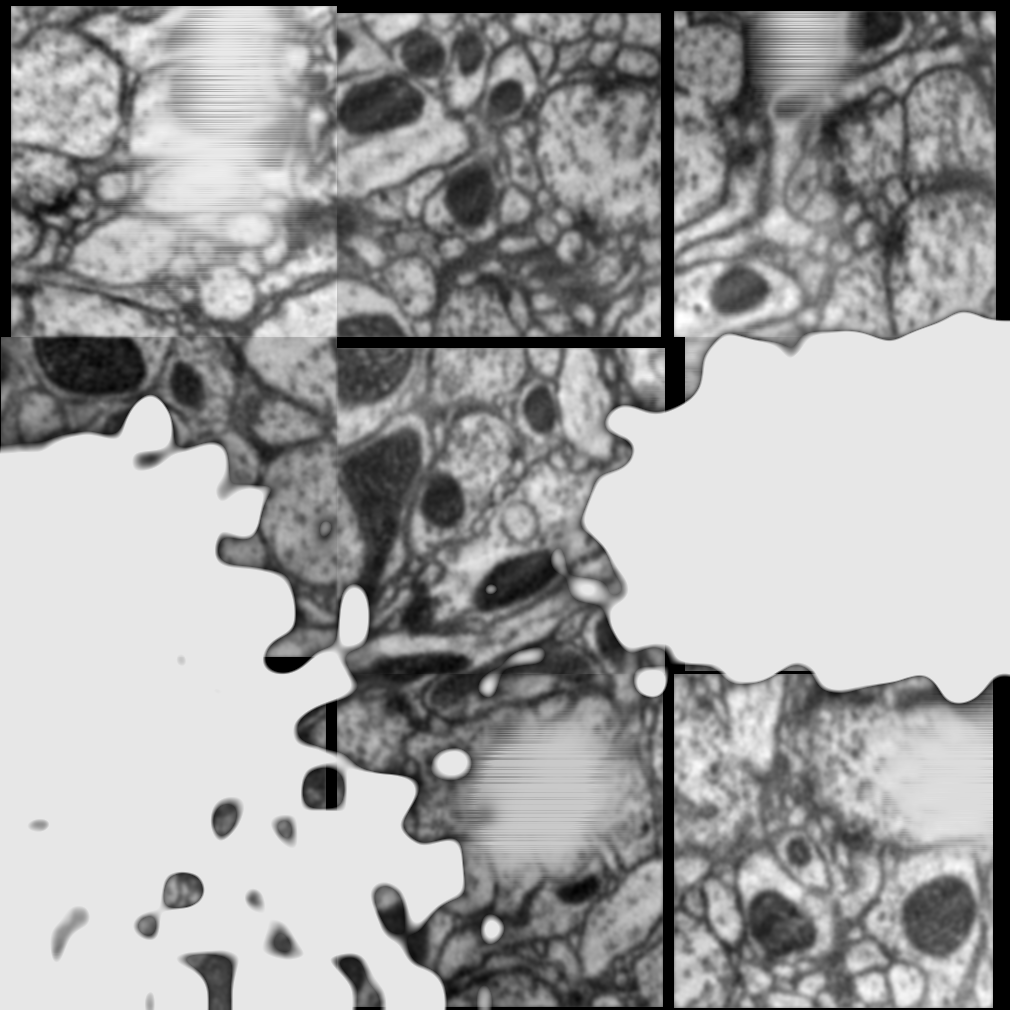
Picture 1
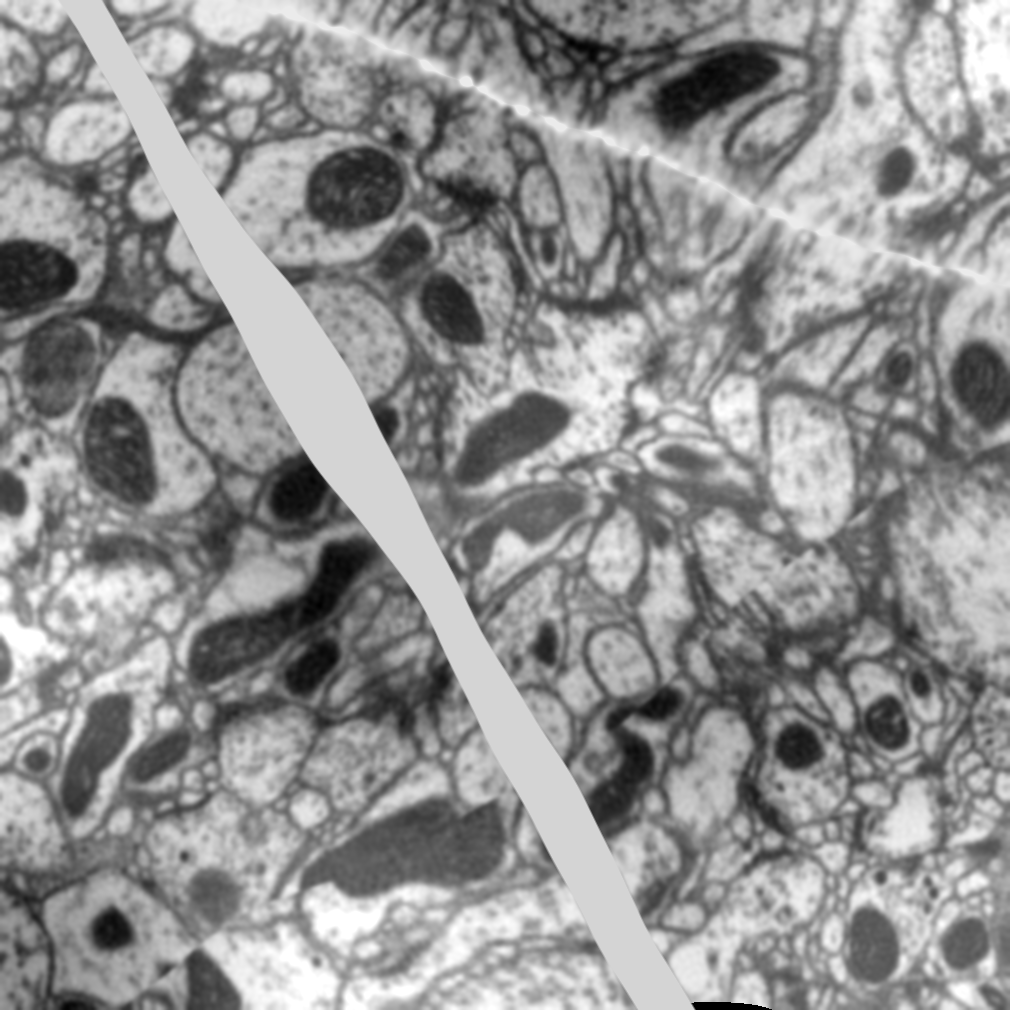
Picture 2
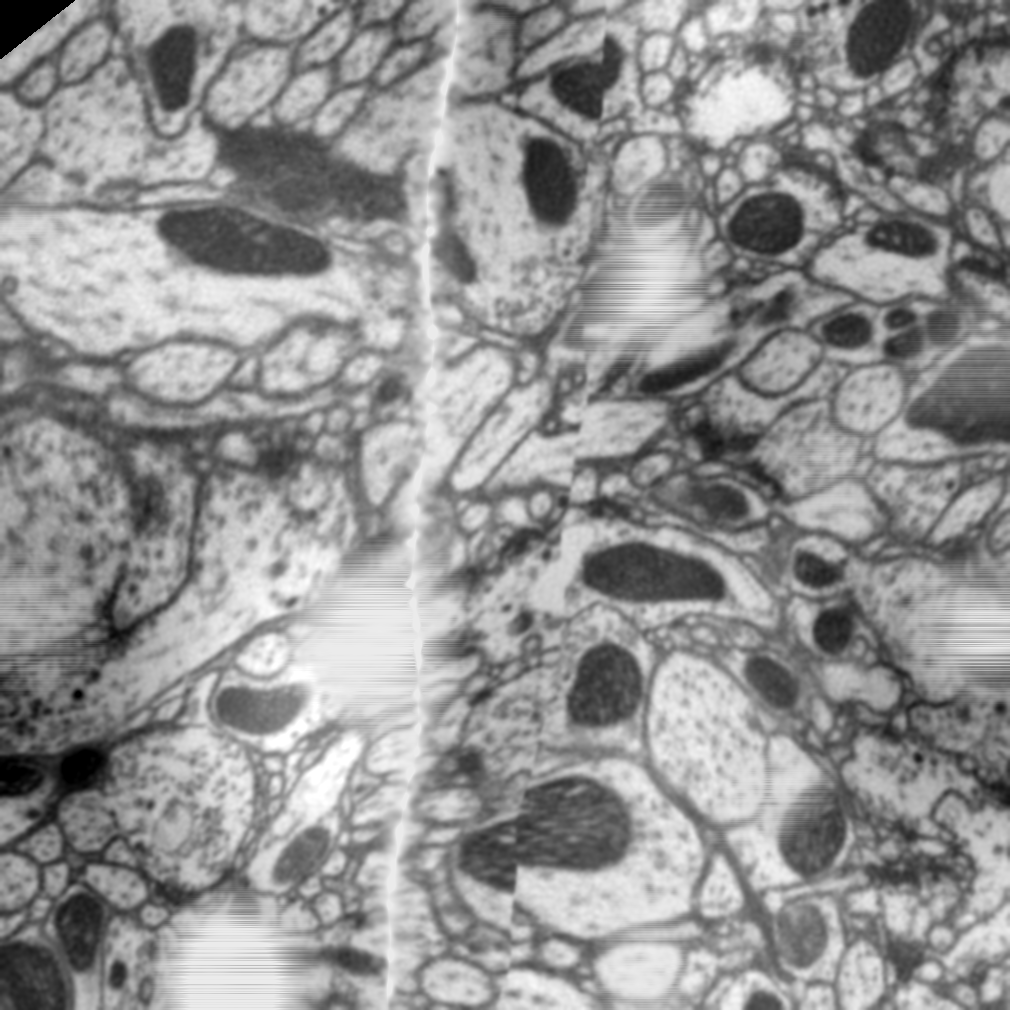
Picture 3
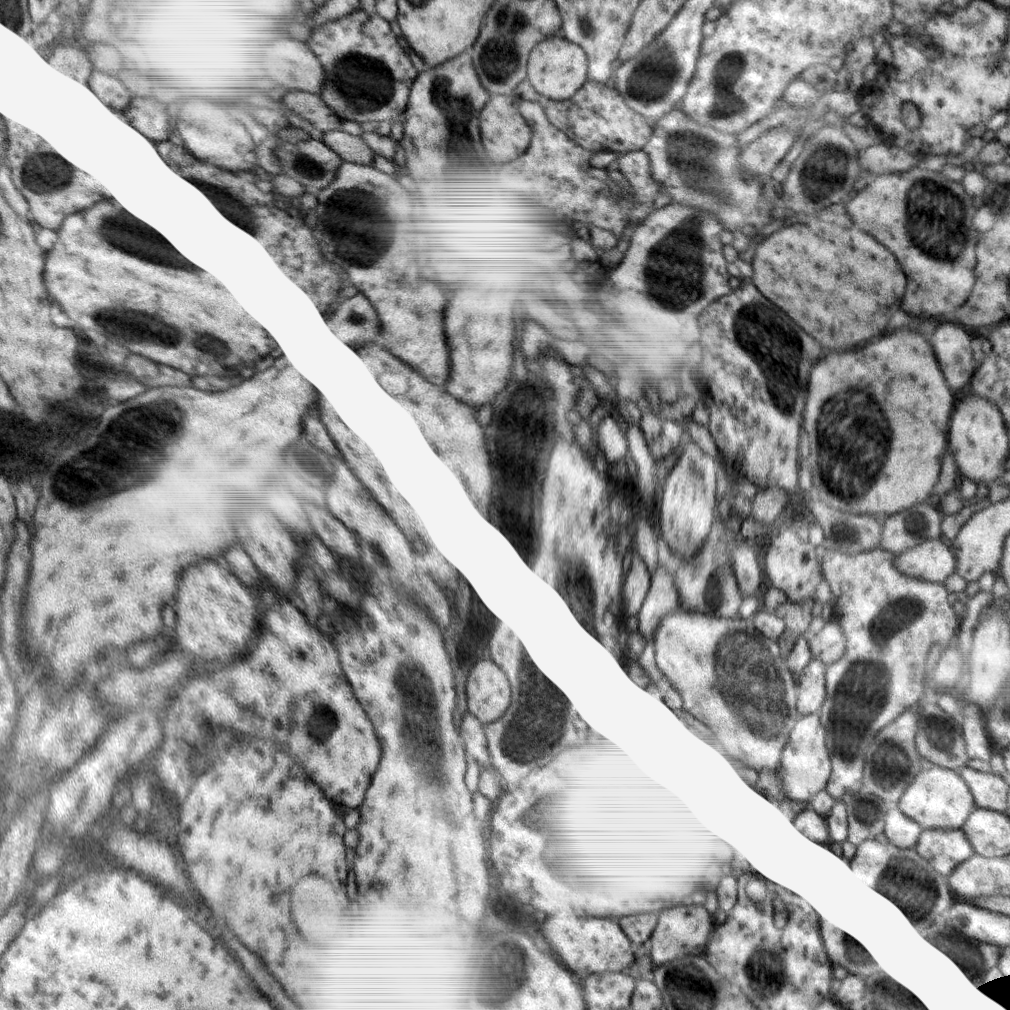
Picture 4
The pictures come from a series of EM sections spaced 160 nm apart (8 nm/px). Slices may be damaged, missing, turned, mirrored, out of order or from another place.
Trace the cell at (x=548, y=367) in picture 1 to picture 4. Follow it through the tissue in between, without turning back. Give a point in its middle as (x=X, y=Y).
(x=688, y=499)

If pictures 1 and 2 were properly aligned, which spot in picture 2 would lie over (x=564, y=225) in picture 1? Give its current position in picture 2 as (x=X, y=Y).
(x=539, y=28)

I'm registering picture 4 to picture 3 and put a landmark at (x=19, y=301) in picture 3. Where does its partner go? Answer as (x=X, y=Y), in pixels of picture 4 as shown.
(x=75, y=707)

